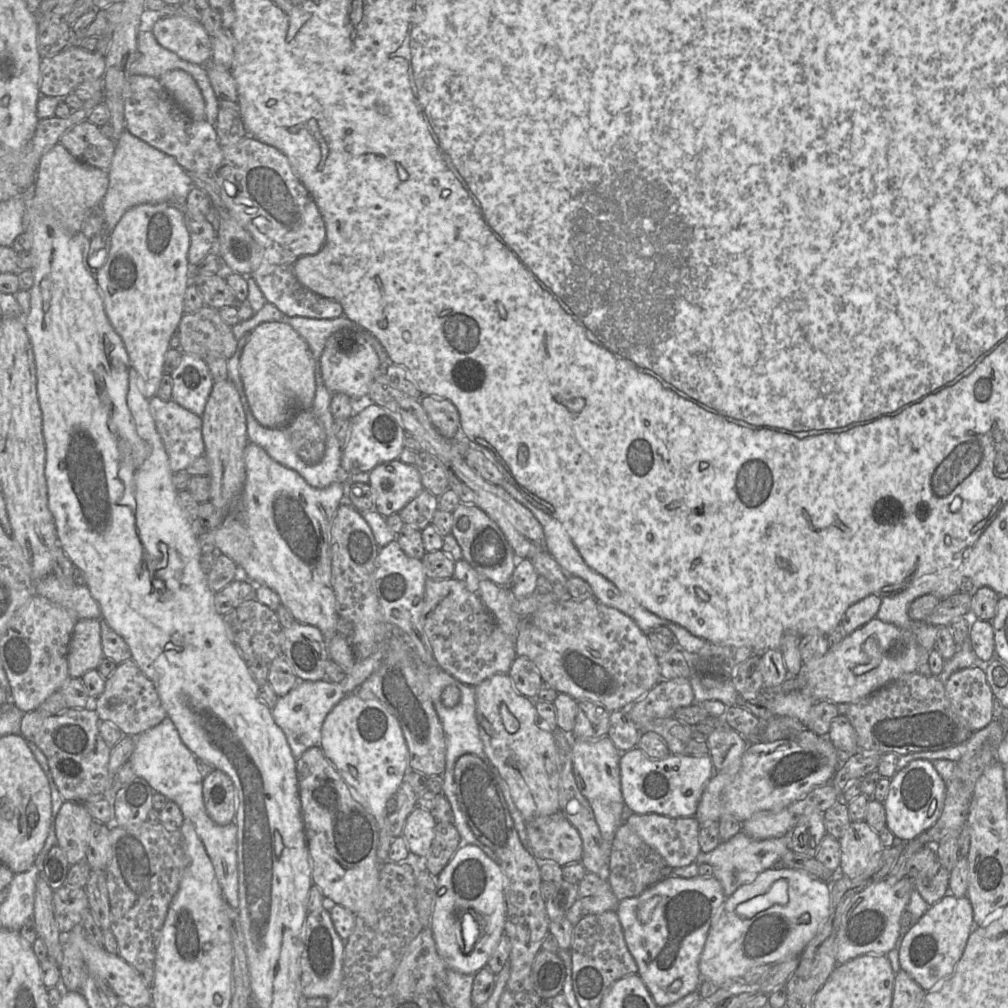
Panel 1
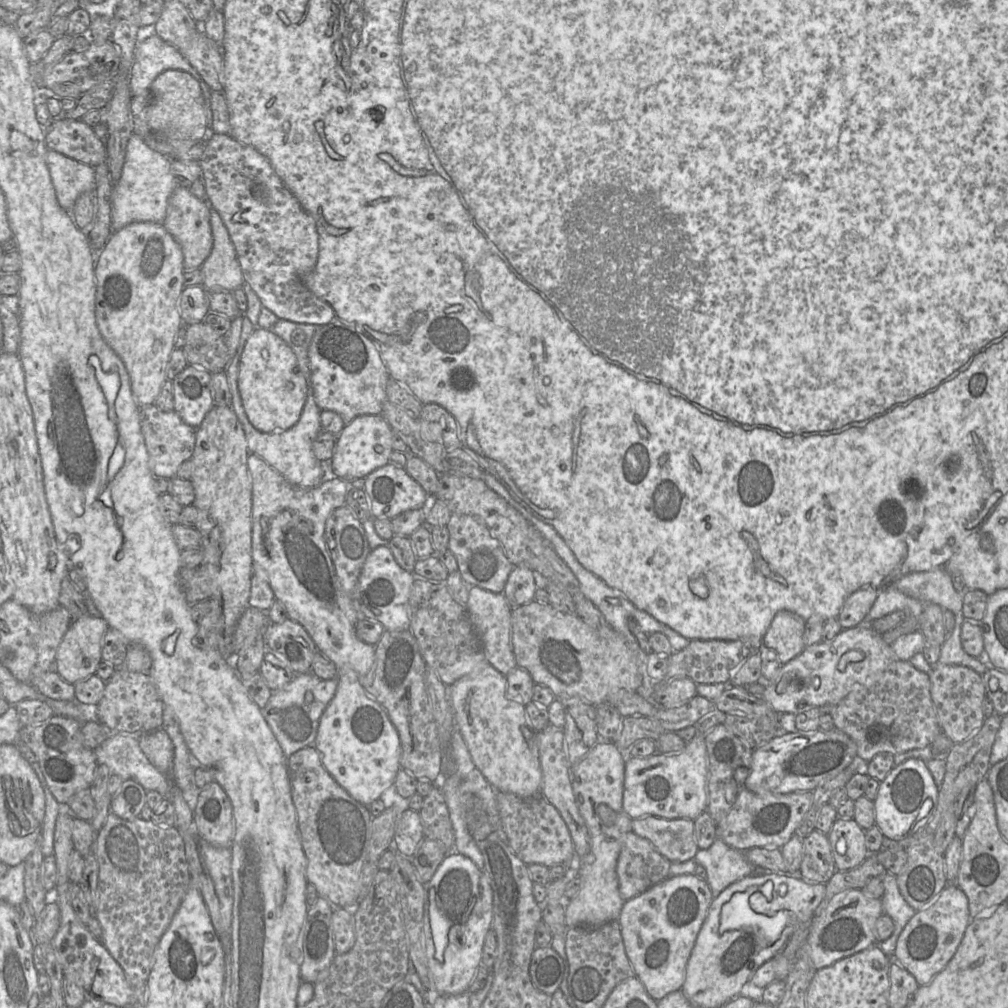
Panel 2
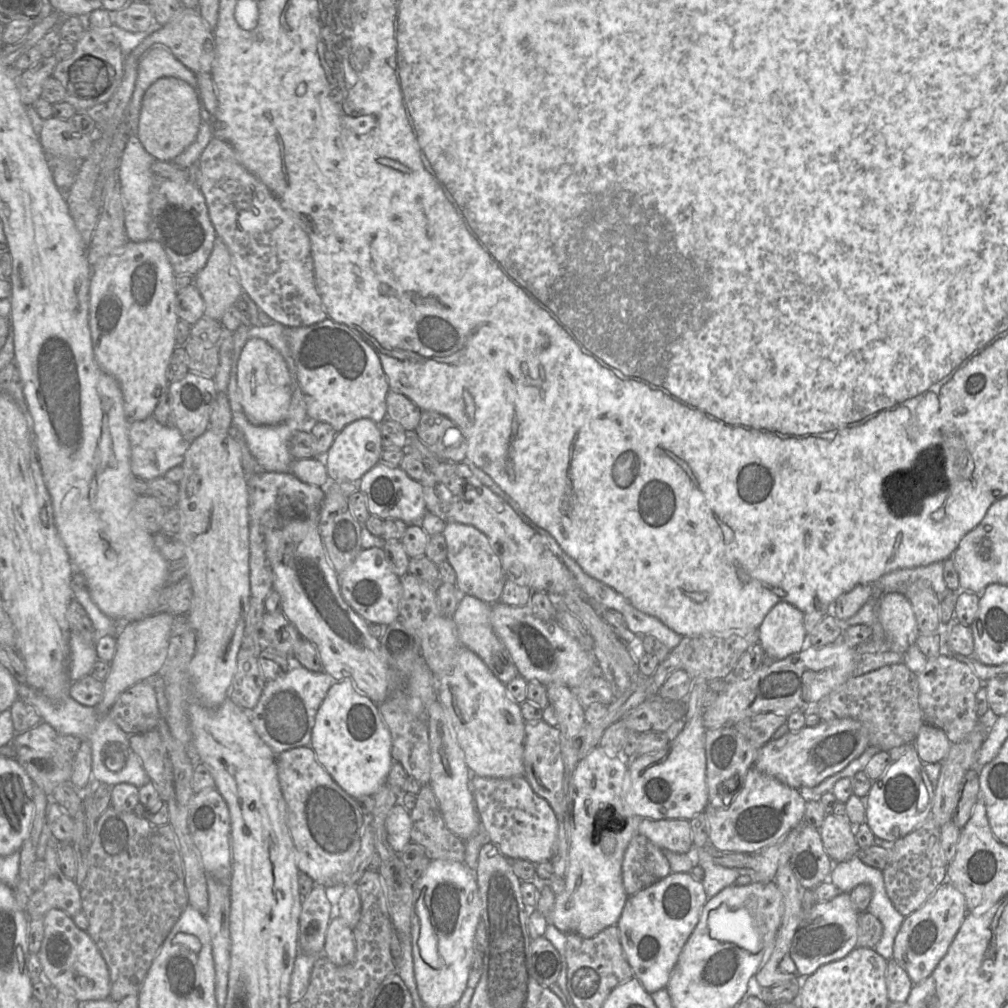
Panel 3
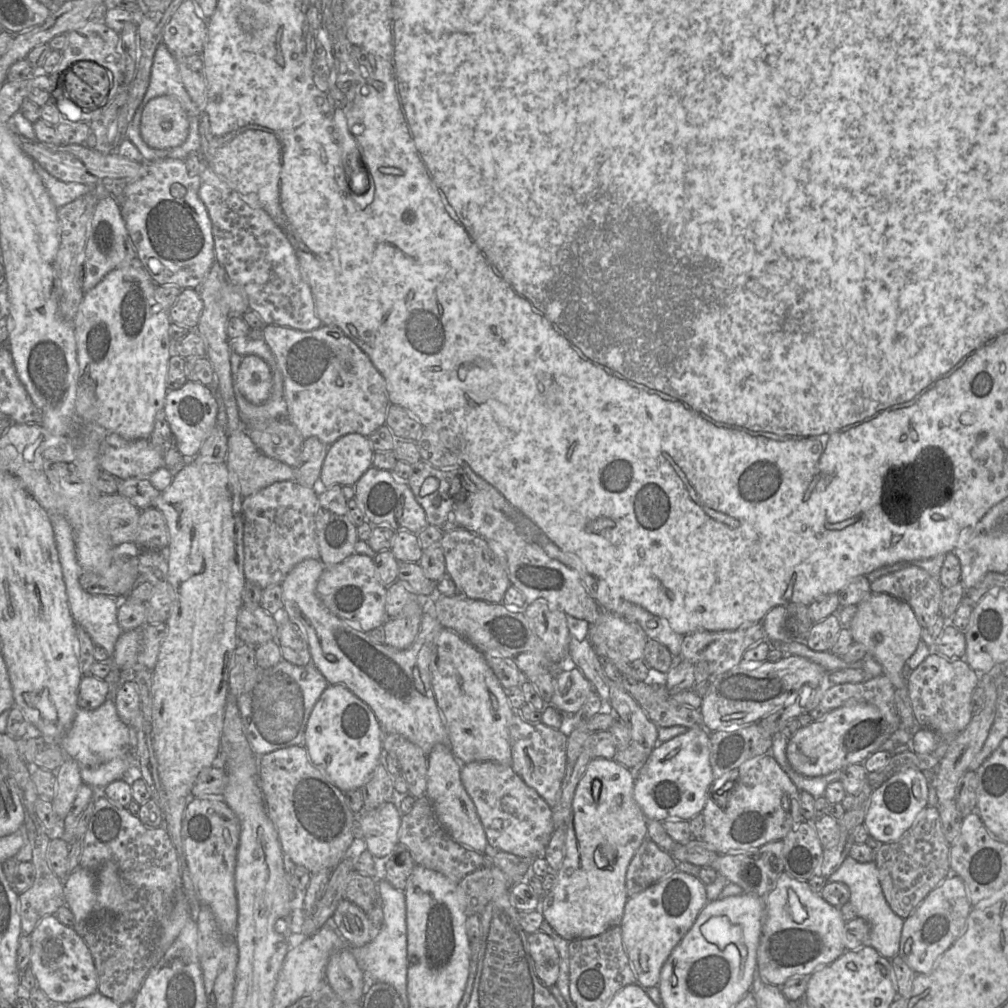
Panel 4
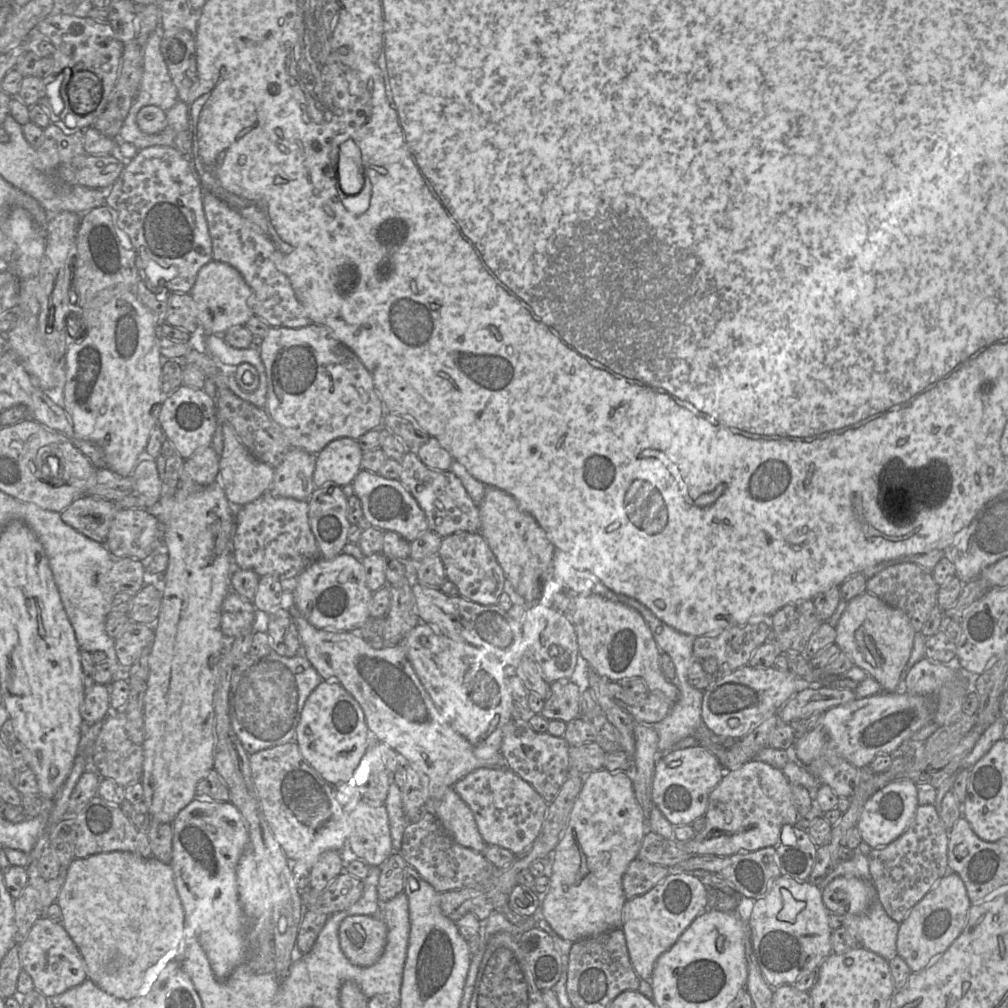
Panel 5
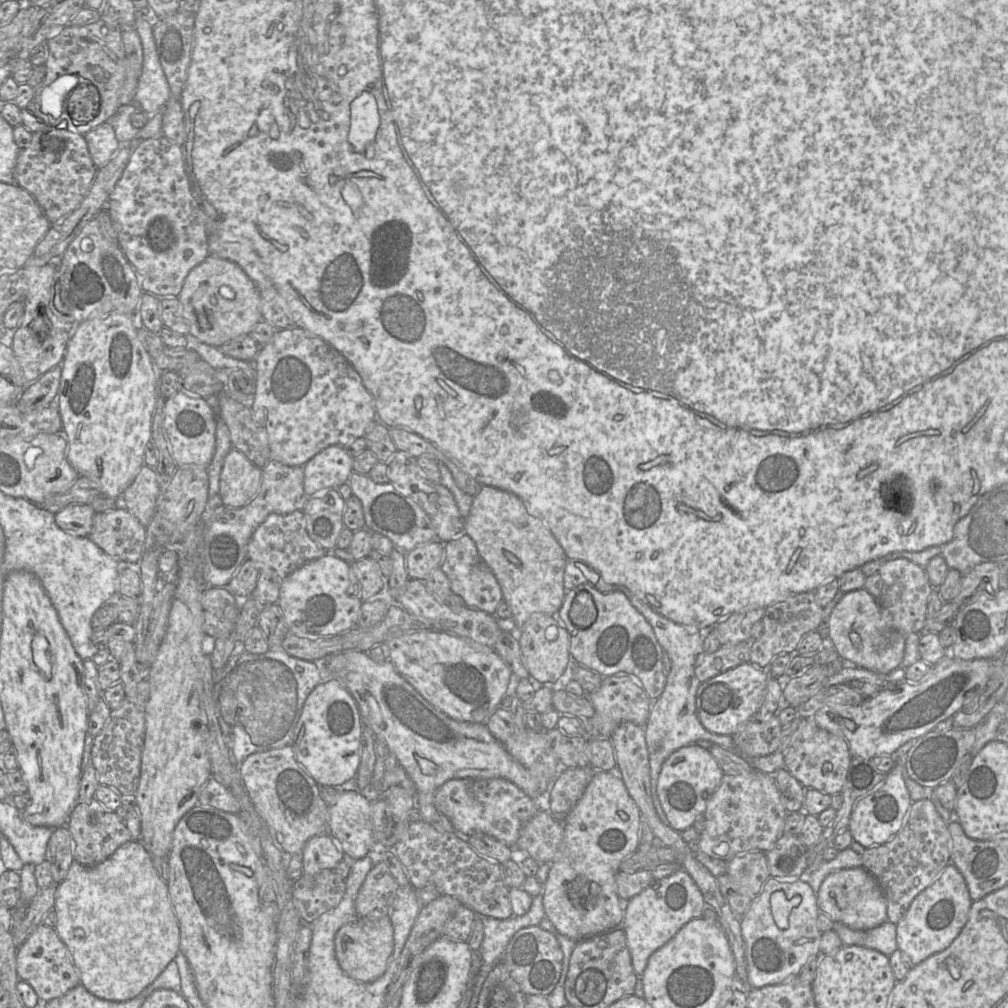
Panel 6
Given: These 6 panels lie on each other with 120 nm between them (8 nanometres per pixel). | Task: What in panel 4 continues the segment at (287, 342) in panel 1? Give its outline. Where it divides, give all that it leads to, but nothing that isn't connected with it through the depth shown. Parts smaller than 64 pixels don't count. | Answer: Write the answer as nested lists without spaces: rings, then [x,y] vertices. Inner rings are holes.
[[[256,355],[244,356],[238,369],[238,386],[245,399],[263,404],[272,393],[272,374],[268,364]]]

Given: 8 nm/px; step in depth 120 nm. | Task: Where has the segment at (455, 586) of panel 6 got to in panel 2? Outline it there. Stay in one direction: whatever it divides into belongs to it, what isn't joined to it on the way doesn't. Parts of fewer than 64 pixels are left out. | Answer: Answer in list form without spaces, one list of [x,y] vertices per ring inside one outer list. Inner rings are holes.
[[[452,514],[446,526],[450,534],[449,550],[457,560],[463,579],[472,586],[503,593],[514,565],[508,560],[500,541],[492,536],[481,520],[469,515]]]

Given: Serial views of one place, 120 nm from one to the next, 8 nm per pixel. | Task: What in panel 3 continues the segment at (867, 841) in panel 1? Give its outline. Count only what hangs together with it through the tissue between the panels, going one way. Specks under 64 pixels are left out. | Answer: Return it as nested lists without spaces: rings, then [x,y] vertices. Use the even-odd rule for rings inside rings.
[[[827,814],[819,833],[824,849],[833,863],[850,859],[859,849],[855,839],[855,826],[848,821],[846,815],[837,817]]]

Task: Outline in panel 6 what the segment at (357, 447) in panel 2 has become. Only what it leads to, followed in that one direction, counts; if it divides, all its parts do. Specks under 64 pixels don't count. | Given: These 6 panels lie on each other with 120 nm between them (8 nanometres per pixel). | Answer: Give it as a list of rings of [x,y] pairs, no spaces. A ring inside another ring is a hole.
[[[339,445],[328,446],[303,465],[304,491],[308,497],[348,483],[353,456]]]

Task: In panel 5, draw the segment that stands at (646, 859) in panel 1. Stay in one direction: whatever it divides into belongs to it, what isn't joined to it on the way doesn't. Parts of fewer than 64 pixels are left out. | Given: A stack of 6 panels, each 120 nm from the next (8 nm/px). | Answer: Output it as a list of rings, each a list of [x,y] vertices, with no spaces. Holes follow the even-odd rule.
[[[635,858],[630,862],[622,877],[626,900],[646,893],[668,874],[668,867],[650,864]]]

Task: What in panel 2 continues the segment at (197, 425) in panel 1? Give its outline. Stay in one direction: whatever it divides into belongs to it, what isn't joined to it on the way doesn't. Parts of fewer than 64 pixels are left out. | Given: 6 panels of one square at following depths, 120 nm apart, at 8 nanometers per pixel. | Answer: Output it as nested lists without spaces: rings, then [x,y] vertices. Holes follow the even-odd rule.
[[[155,404],[141,407],[140,421],[151,472],[156,478],[176,477],[180,465],[192,457],[196,442],[196,429],[187,425],[174,410],[165,412]]]

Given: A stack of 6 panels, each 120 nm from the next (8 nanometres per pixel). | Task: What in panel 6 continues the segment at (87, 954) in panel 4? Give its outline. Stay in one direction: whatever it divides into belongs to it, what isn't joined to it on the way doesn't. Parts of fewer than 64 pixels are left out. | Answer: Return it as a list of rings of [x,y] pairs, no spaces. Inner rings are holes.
[[[40,924],[35,928],[17,950],[16,968],[19,979],[34,989],[40,1002],[59,998],[80,984],[80,975],[71,953],[55,927]]]

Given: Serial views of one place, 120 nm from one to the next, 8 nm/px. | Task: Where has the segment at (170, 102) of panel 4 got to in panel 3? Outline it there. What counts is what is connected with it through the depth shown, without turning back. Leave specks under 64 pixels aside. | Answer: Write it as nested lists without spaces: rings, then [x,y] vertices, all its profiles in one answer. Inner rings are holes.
[[[163,77],[146,91],[140,112],[137,137],[145,150],[156,160],[172,161],[196,138],[201,123],[202,100],[198,88],[188,82]]]

